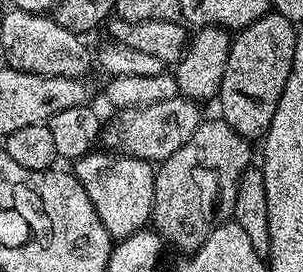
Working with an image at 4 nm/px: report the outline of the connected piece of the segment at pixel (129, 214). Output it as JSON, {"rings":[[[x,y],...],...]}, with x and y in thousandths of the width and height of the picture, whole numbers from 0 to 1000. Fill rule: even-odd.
{"rings":[[[317,548],[248,588],[244,614],[251,662],[271,695],[284,695],[284,724],[297,724],[337,827],[373,882],[413,879],[492,831],[515,662],[505,603],[479,585],[442,585],[419,563],[396,563],[386,585],[353,585],[330,548]]]}

